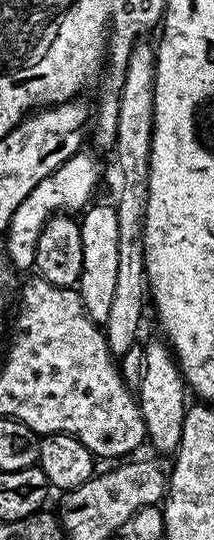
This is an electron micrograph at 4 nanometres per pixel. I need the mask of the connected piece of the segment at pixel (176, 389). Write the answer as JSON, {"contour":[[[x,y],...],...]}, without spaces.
{"contour":[[[158,340],[144,344],[143,373],[137,386],[137,400],[142,421],[146,423],[148,444],[152,444],[159,453],[171,455],[179,448],[181,427],[187,406],[187,399],[185,399],[187,388],[170,346],[164,340]]]}

